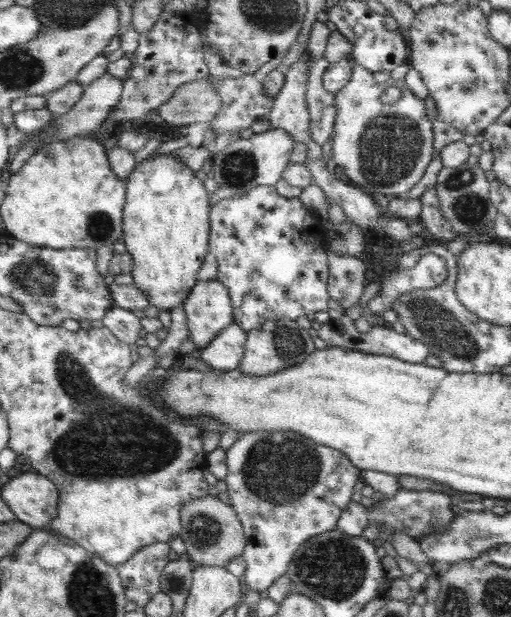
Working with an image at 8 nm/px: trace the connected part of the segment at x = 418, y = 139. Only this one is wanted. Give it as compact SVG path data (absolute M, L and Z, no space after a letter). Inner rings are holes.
M354 66L351 81L336 94L338 116L332 138L332 154L338 166L344 170L345 179L351 184L363 188L367 193L377 192L386 197L405 196L425 172L425 167L434 152L432 144L431 124L425 115L424 100L416 98L402 81L387 80L379 83L373 78L373 72L363 66ZM385 88L397 88L399 99L391 105L383 103Z

